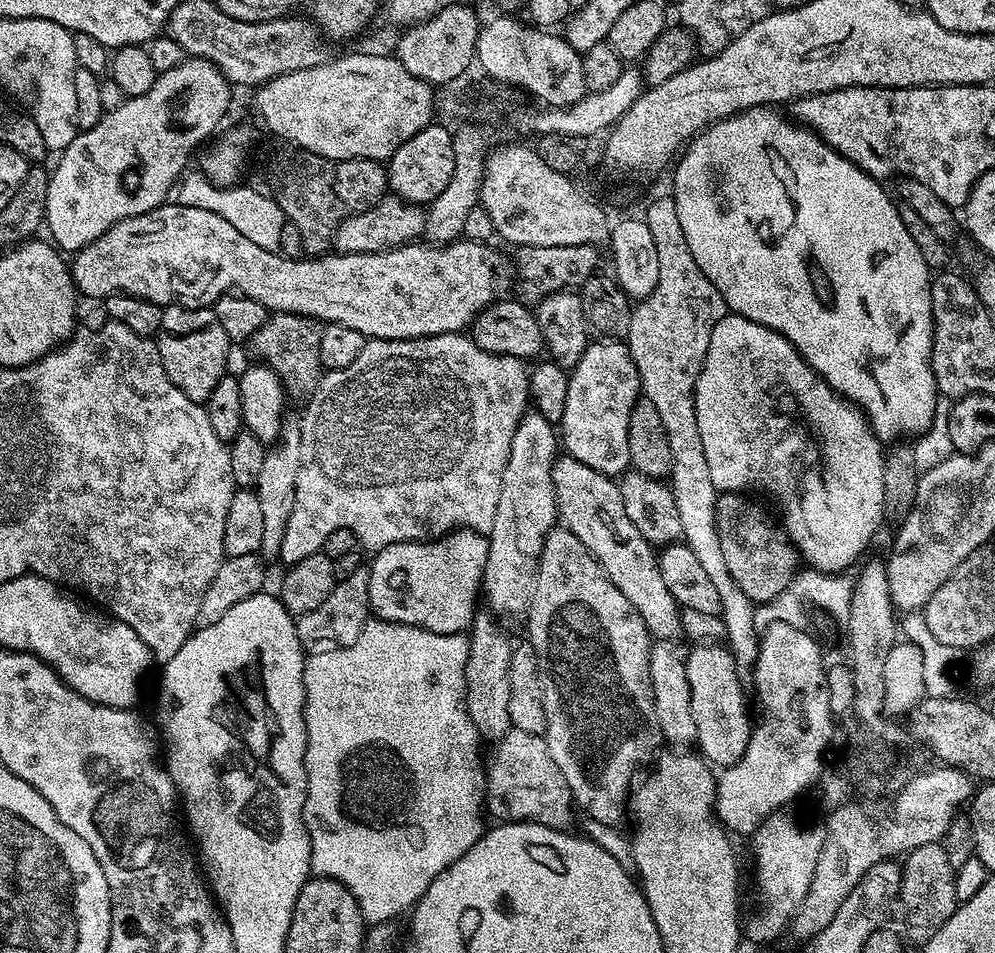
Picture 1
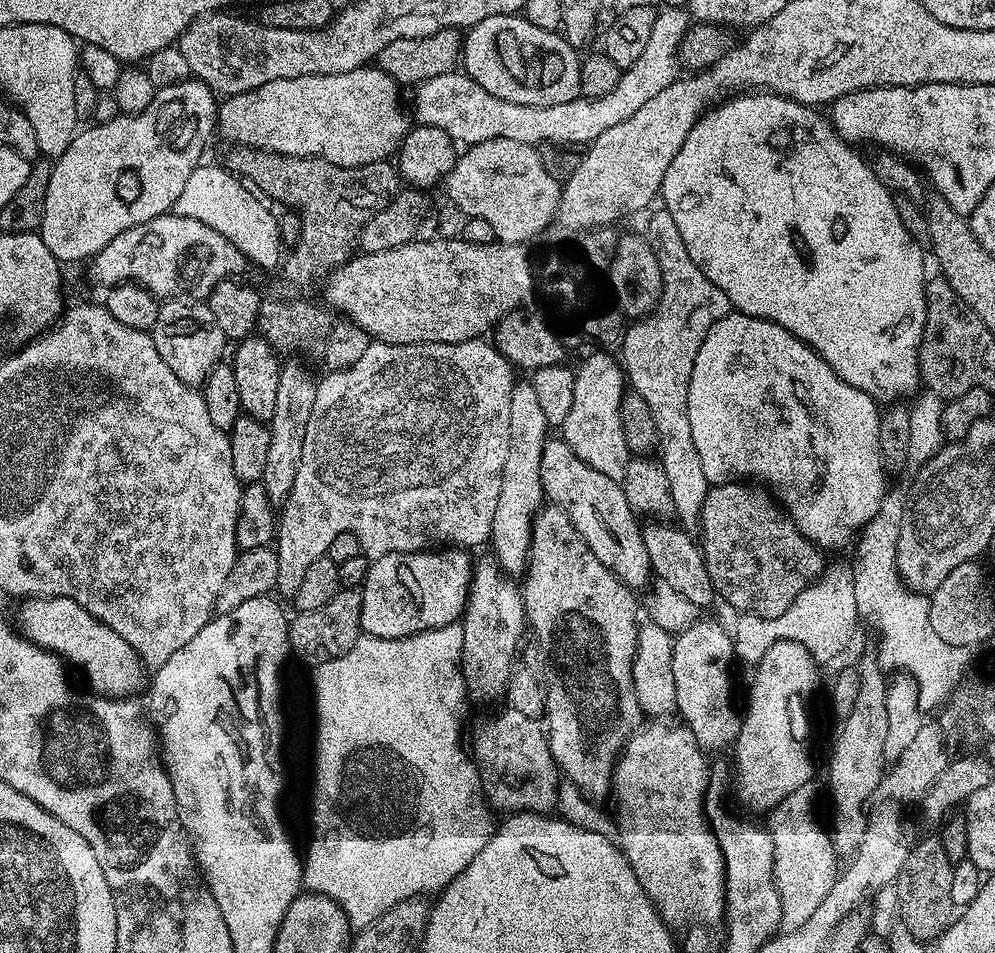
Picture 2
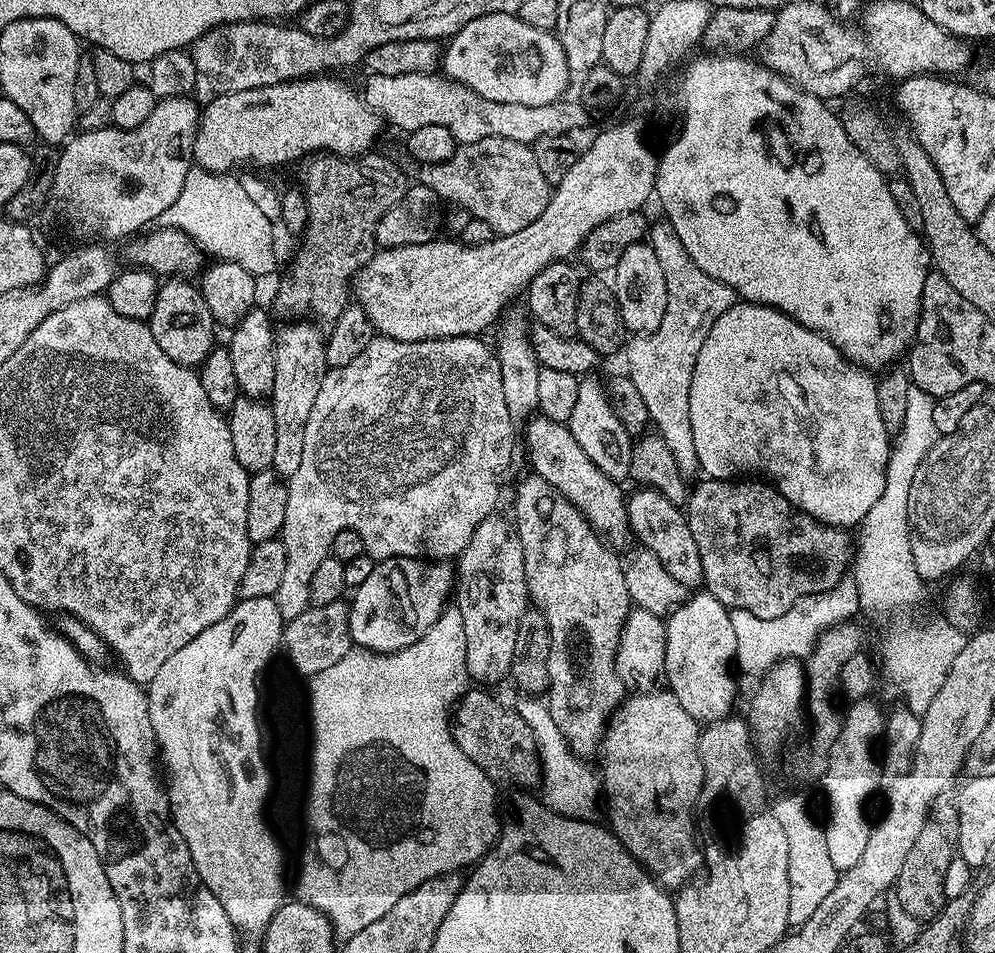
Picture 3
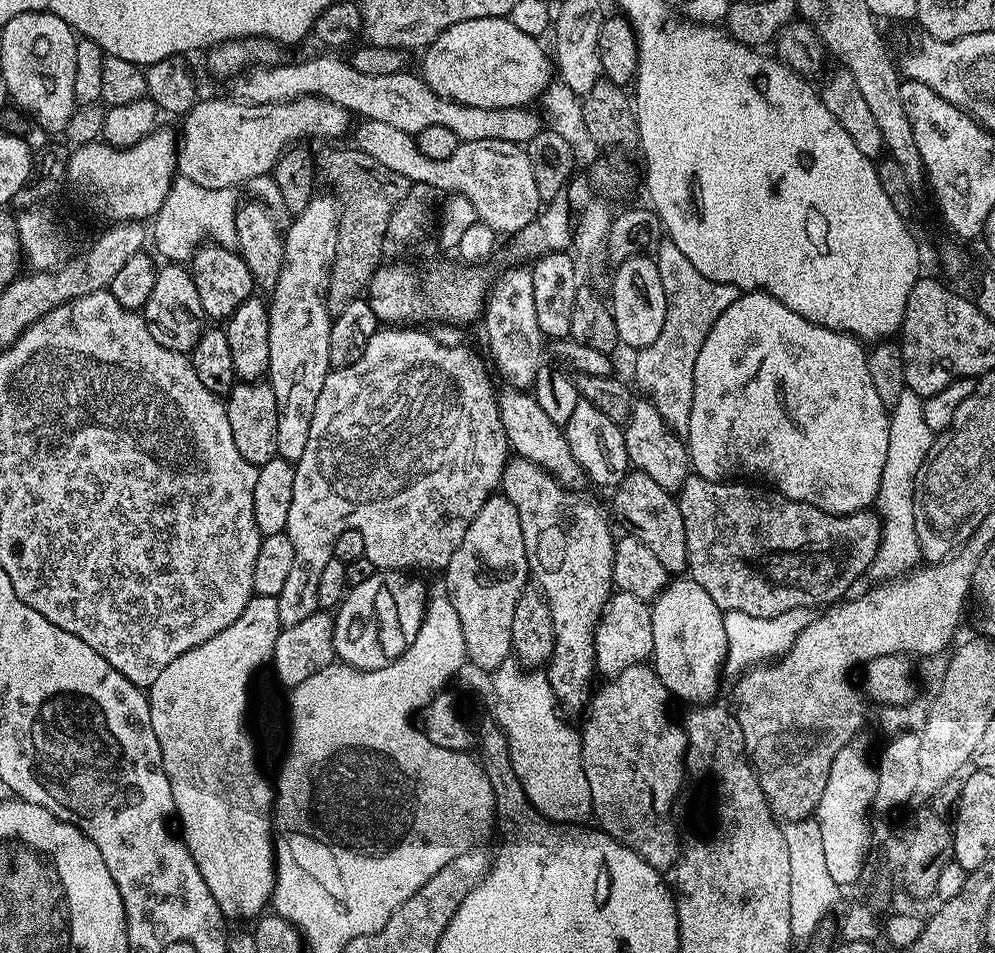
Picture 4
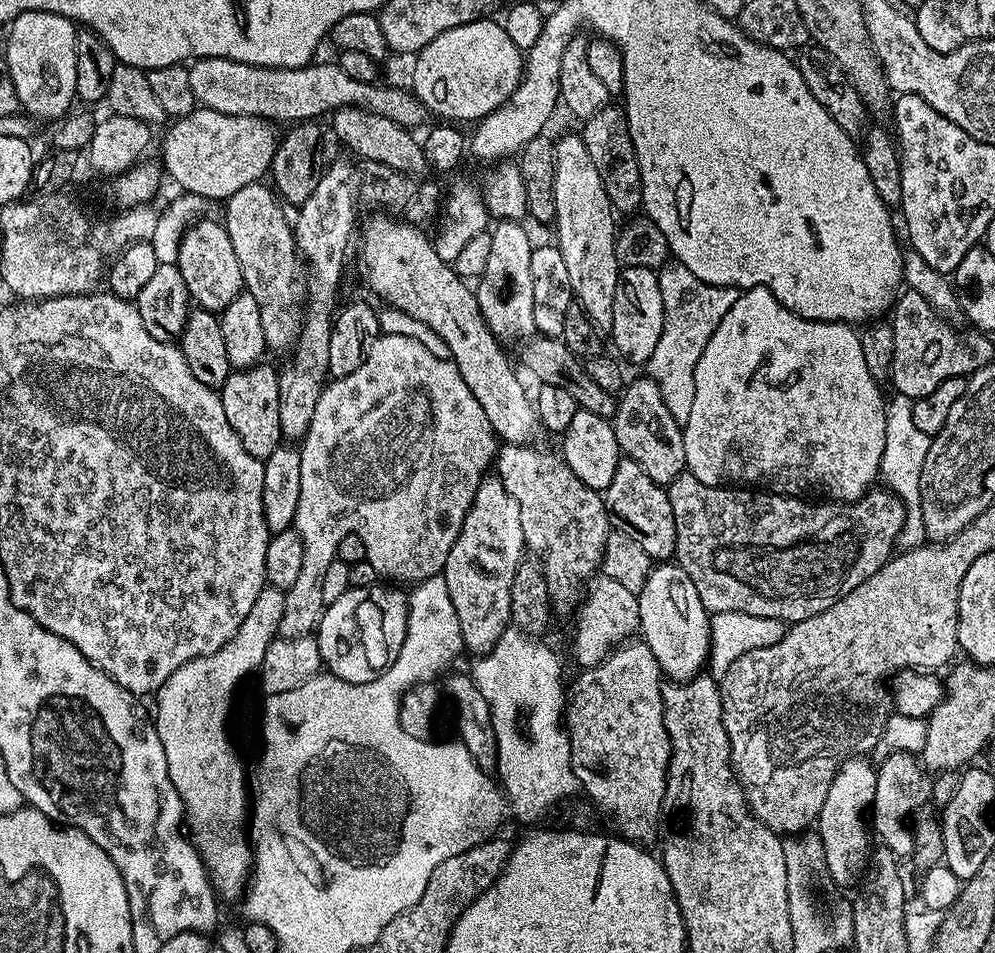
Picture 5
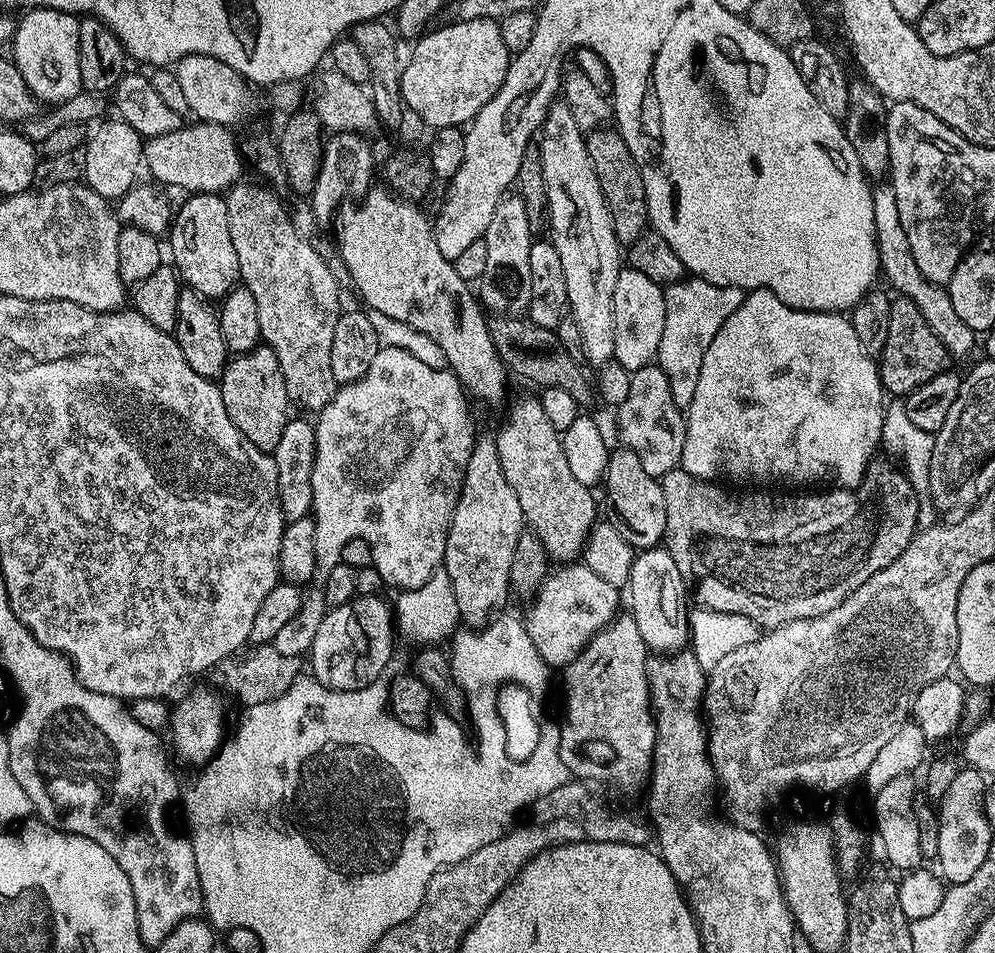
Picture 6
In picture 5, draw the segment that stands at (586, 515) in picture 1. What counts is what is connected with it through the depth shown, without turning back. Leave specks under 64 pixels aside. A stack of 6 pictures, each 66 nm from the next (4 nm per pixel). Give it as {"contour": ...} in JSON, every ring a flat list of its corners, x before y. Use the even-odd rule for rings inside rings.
{"contour":[[380,214,384,216,372,216,368,221,363,221,362,231,358,236,358,244,360,240,360,260,364,263,364,276,368,279,368,284,373,288,374,291,377,292,378,295,384,299,383,303,390,308,397,308,398,310,402,310,406,314,410,314,410,318,418,318,418,322,426,322,426,326,430,326,430,330,434,330,434,334,438,334,438,338,442,338,442,342,446,342,446,346,448,347,448,355,453,364,458,366,458,370,462,374,462,378,466,378,466,386,470,386,470,392,474,394,474,398,478,398,478,404,482,406,482,410,486,413,486,418,490,418,490,426,493,430,496,431,497,437,504,444,531,444,537,438,536,435,541,435,542,425,540,422,540,415,536,413,536,406,533,400,533,397,528,396,528,392,524,389,524,384,522,381,516,377,516,372,512,369,512,364,508,361,508,356,504,353,505,345,501,343,501,341,496,339,495,334,490,330,490,326,484,319,482,318,482,310,478,306,478,302,476,301,475,291,471,287,468,288,465,281,457,274,455,267,450,266,449,261,443,260,442,258,438,258,438,250,436,249,435,243,431,239,428,240,423,231,421,229,414,227,414,225,405,222,403,219,400,220,391,220,391,215,388,214]]}

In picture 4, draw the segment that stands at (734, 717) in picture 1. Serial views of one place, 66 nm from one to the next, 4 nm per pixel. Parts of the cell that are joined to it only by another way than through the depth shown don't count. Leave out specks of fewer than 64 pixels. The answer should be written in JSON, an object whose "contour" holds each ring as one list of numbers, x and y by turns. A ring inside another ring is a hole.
{"contour":[[672,578,651,601,654,646,651,663,666,690,676,699,689,700,689,705,699,706,711,701,716,683,722,680,726,658,726,630,724,612,690,578]]}

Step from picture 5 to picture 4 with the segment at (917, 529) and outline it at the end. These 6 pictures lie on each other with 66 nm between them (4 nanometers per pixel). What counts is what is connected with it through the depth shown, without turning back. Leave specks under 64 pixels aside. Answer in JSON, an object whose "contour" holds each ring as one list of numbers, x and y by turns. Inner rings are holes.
{"contour":[[905,391,890,409,888,418,890,446,886,446,886,466,882,466,882,482,876,495,875,511,880,518,880,545,870,569,873,581,895,580,921,563,918,530,914,530,914,482,926,454,932,449,934,434,926,426,924,400]]}

